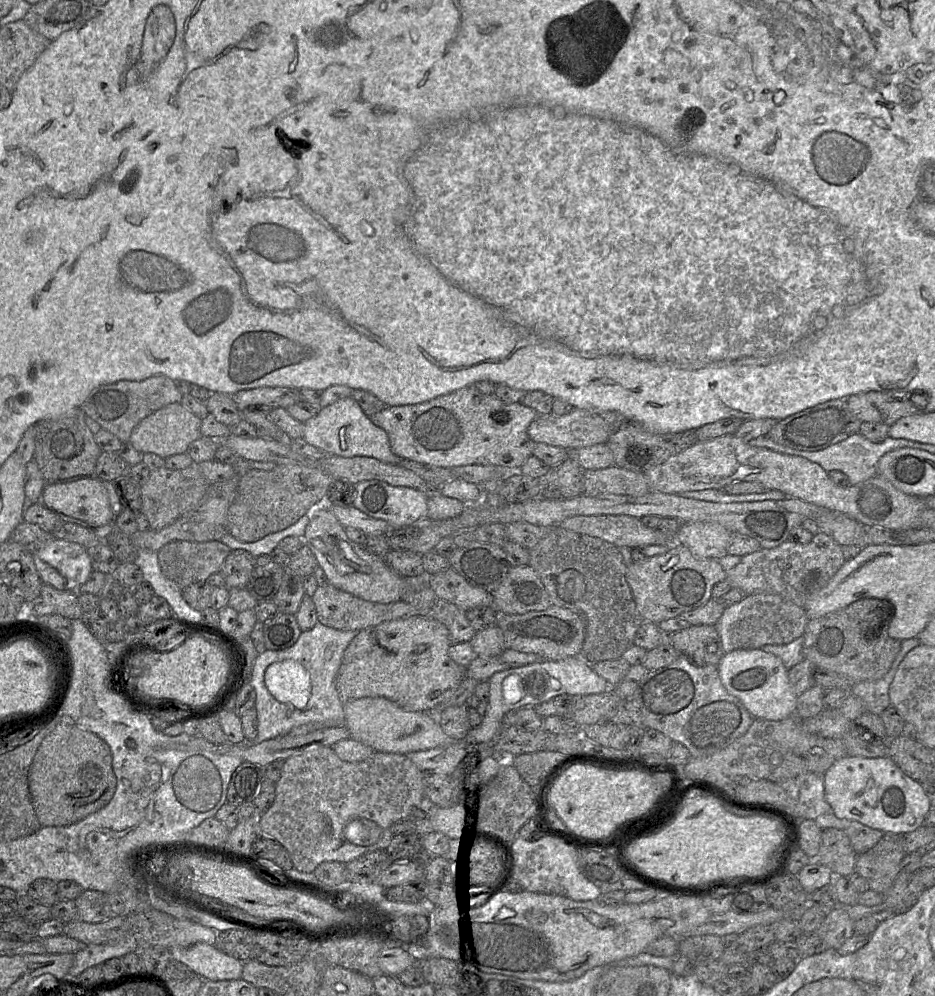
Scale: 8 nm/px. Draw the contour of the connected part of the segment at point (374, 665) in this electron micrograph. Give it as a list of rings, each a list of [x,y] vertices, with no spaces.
[[[430,616],[382,622],[357,633],[346,648],[336,680],[343,702],[384,697],[408,711],[430,712],[449,699],[467,677],[464,667],[449,656],[449,631]]]

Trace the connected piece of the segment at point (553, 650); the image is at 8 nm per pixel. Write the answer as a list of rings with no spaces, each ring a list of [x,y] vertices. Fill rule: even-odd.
[[[553,604],[545,610],[525,614],[499,613],[497,626],[503,631],[507,649],[533,653],[548,661],[580,656],[586,633],[583,616]]]

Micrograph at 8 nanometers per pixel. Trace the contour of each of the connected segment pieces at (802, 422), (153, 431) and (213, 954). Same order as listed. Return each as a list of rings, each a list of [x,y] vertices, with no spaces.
[[[847,398],[829,400],[780,419],[766,435],[780,445],[804,451],[821,450],[836,444],[857,434],[862,424],[848,408]]]
[[[181,402],[172,403],[143,419],[131,433],[129,443],[142,454],[153,453],[163,459],[182,454],[201,436],[201,421],[202,418],[186,409]]]
[[[200,942],[184,949],[174,949],[172,954],[174,959],[187,965],[204,980],[232,980],[242,976],[244,963],[214,945]]]

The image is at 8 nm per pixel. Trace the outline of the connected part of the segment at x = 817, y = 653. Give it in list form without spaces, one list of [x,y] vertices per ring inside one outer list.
[[[860,599],[825,616],[810,619],[804,637],[804,659],[815,668],[838,673],[853,682],[877,680],[891,668],[901,648],[901,641],[887,635],[895,610],[888,600]]]

